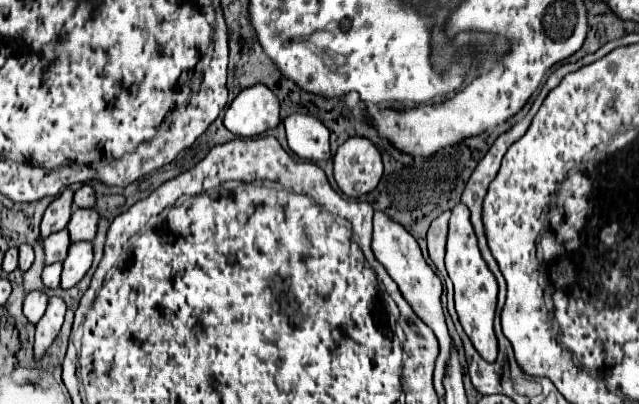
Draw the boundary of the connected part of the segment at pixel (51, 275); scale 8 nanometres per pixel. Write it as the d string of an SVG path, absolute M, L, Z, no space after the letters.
M57 262L57 264L51 264L51 266L45 266L45 270L43 270L43 274L41 274L41 278L43 278L43 284L47 286L47 288L59 288L59 278L61 278L61 262Z

